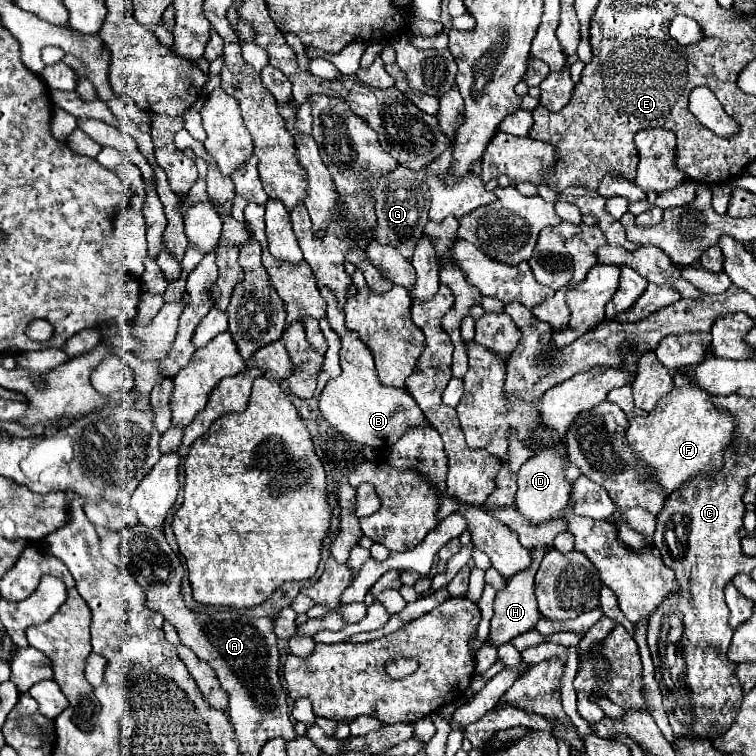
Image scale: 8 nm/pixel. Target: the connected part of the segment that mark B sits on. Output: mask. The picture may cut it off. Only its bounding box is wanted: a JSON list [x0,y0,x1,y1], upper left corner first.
[319,289,425,449]

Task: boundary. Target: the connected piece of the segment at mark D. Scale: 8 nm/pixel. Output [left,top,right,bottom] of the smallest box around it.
[515,449,571,523]

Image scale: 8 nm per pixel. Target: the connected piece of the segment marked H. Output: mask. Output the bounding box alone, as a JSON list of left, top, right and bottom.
[489,549,545,647]

